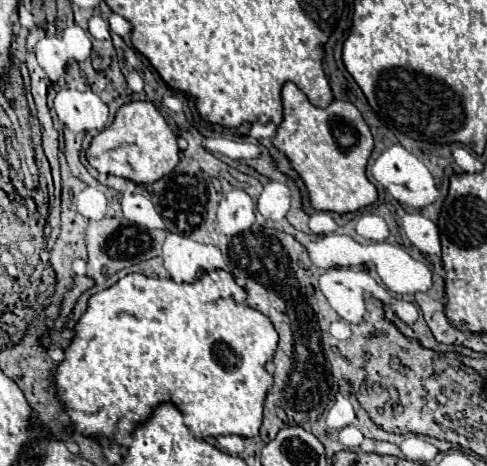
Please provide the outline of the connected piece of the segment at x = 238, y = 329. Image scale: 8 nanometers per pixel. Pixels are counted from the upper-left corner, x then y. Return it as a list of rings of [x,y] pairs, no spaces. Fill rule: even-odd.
[[[227,271],[205,273],[199,281],[193,281],[193,283],[175,283],[173,279],[159,279],[159,277],[147,277],[141,273],[131,273],[123,279],[119,279],[109,289],[91,295],[83,317],[77,321],[77,325],[73,329],[75,331],[73,339],[65,347],[65,357],[57,365],[55,377],[53,377],[57,399],[61,401],[65,413],[69,415],[73,429],[79,431],[83,437],[103,437],[111,443],[127,447],[131,443],[131,435],[133,435],[135,427],[145,423],[157,405],[173,403],[181,411],[185,425],[197,439],[207,439],[207,437],[217,437],[217,435],[255,437],[261,427],[265,395],[273,385],[273,375],[267,371],[267,365],[273,361],[273,353],[277,349],[277,331],[273,329],[273,323],[263,313],[251,309],[245,303],[245,297],[247,297],[247,293],[235,283],[233,275]]]

